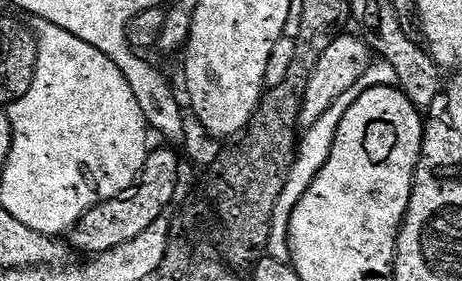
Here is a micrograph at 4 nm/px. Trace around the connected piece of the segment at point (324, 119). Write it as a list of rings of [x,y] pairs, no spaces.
[[[357,89],[344,92],[344,96],[339,102],[332,104],[332,108],[328,112],[324,112],[324,116],[320,116],[320,120],[315,126],[309,127],[301,135],[298,143],[298,156],[294,159],[294,163],[290,169],[288,184],[284,184],[284,192],[280,192],[280,200],[276,200],[276,212],[272,220],[272,236],[268,236],[268,248],[266,249],[266,254],[269,257],[280,260],[281,262],[291,261],[290,221],[292,220],[292,212],[296,208],[296,204],[300,204],[304,192],[308,192],[312,180],[316,180],[320,168],[324,168],[324,164],[332,152],[332,144],[336,140],[336,132],[338,131],[340,120],[344,116],[344,112],[348,112],[348,108],[352,108],[352,104],[358,99],[358,95],[359,91]]]

